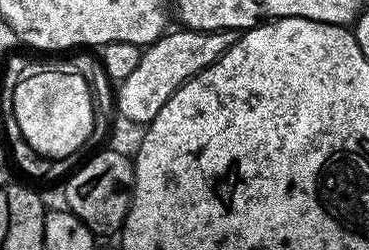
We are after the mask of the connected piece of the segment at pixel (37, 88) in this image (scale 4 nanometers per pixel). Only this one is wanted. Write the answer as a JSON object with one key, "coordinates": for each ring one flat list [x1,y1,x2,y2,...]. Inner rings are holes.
{"coordinates":[[76,70,68,75,38,75,17,87,17,119,25,127,23,137,37,151,38,156,50,161,73,155,93,133,93,93,87,80]]}

